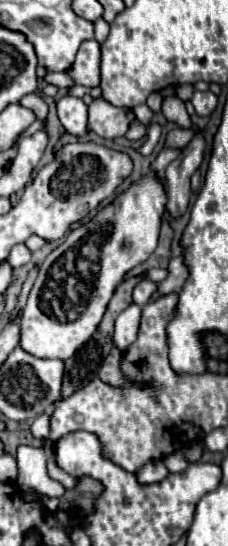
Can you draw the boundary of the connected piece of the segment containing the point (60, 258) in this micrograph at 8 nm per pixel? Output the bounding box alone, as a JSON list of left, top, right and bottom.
[20,177,166,361]

